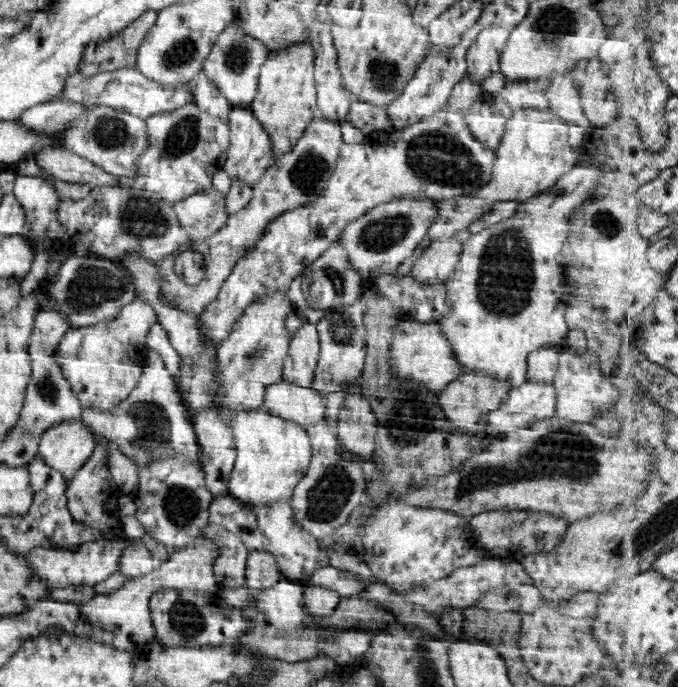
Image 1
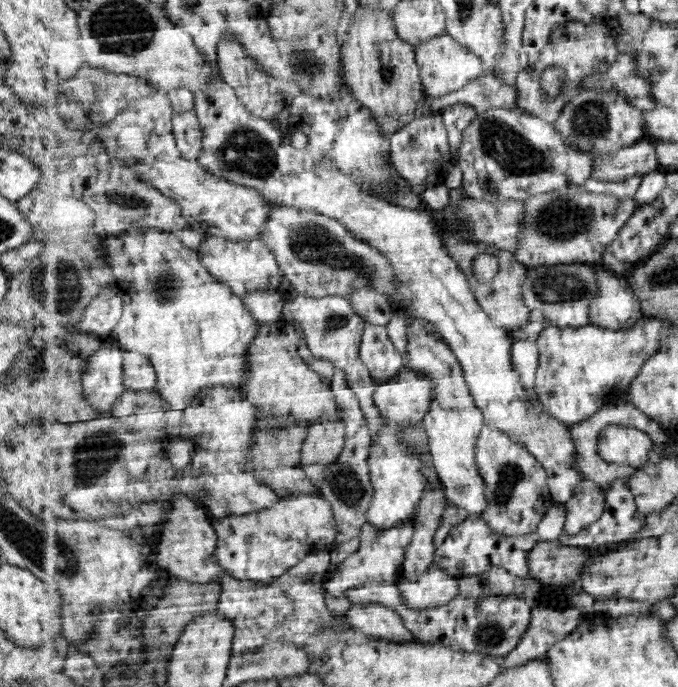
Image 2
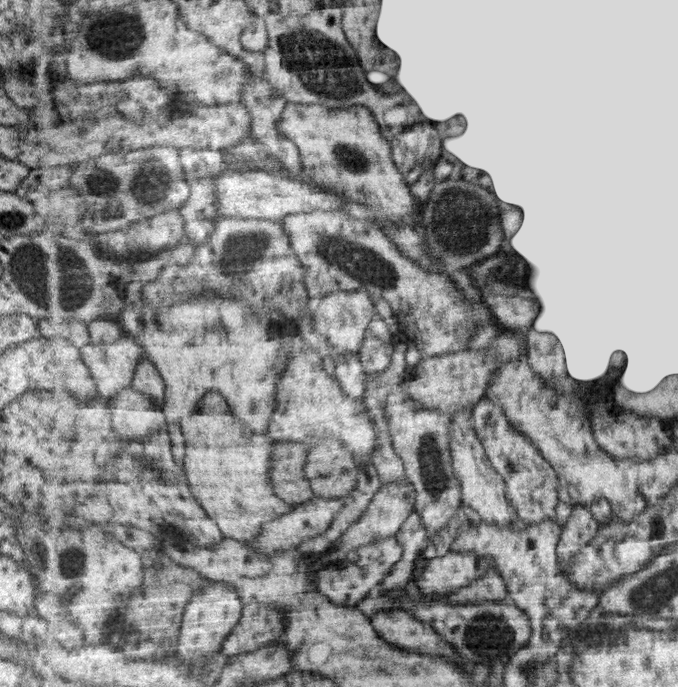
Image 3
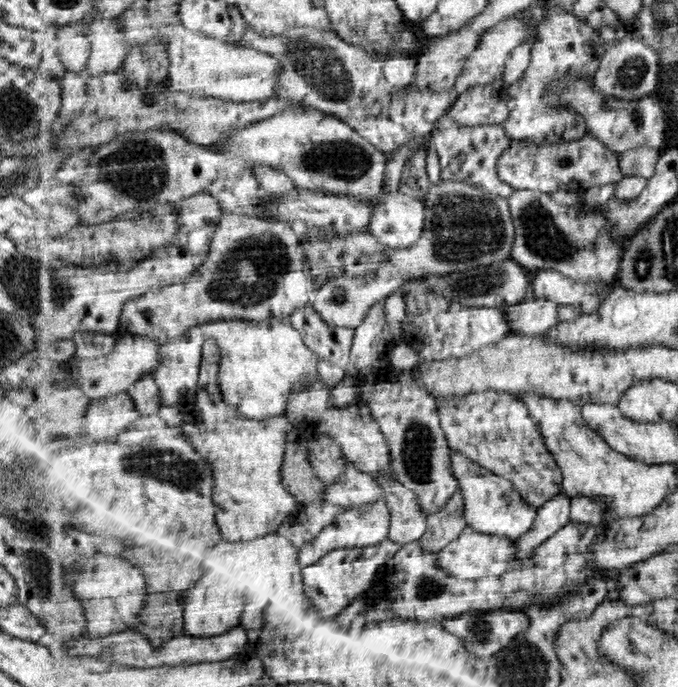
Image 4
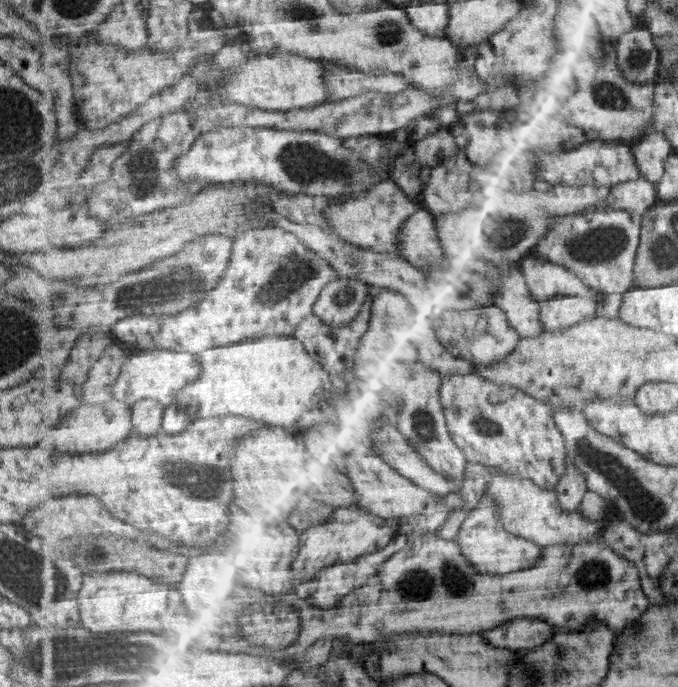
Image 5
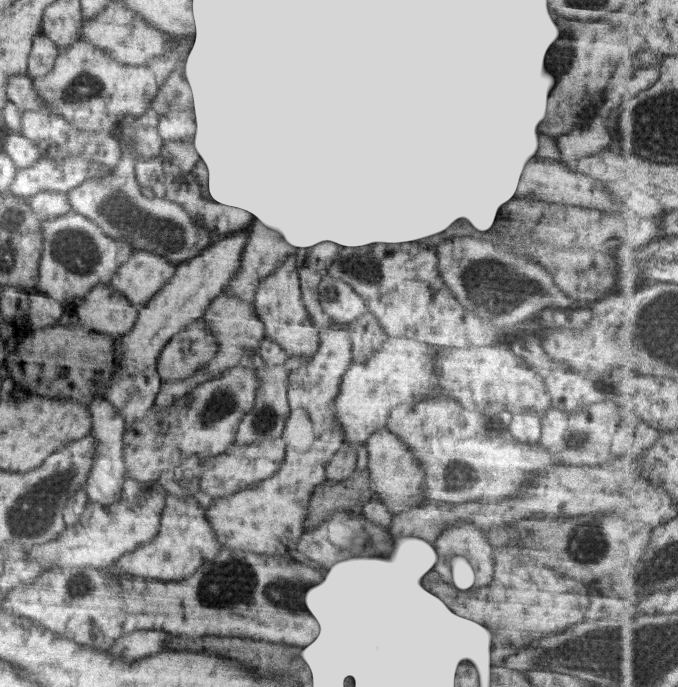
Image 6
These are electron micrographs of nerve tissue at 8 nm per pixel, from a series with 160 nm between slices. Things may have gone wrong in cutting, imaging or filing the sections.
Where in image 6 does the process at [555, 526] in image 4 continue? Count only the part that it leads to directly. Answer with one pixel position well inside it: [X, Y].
[102, 485]

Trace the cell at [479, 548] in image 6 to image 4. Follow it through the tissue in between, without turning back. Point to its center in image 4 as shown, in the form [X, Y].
[217, 604]

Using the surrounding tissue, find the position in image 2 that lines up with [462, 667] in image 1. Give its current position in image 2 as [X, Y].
[215, 667]

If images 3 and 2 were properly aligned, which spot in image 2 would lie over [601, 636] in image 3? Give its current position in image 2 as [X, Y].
[597, 624]

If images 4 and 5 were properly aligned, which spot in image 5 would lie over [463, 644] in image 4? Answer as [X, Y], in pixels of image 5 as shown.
[472, 642]

